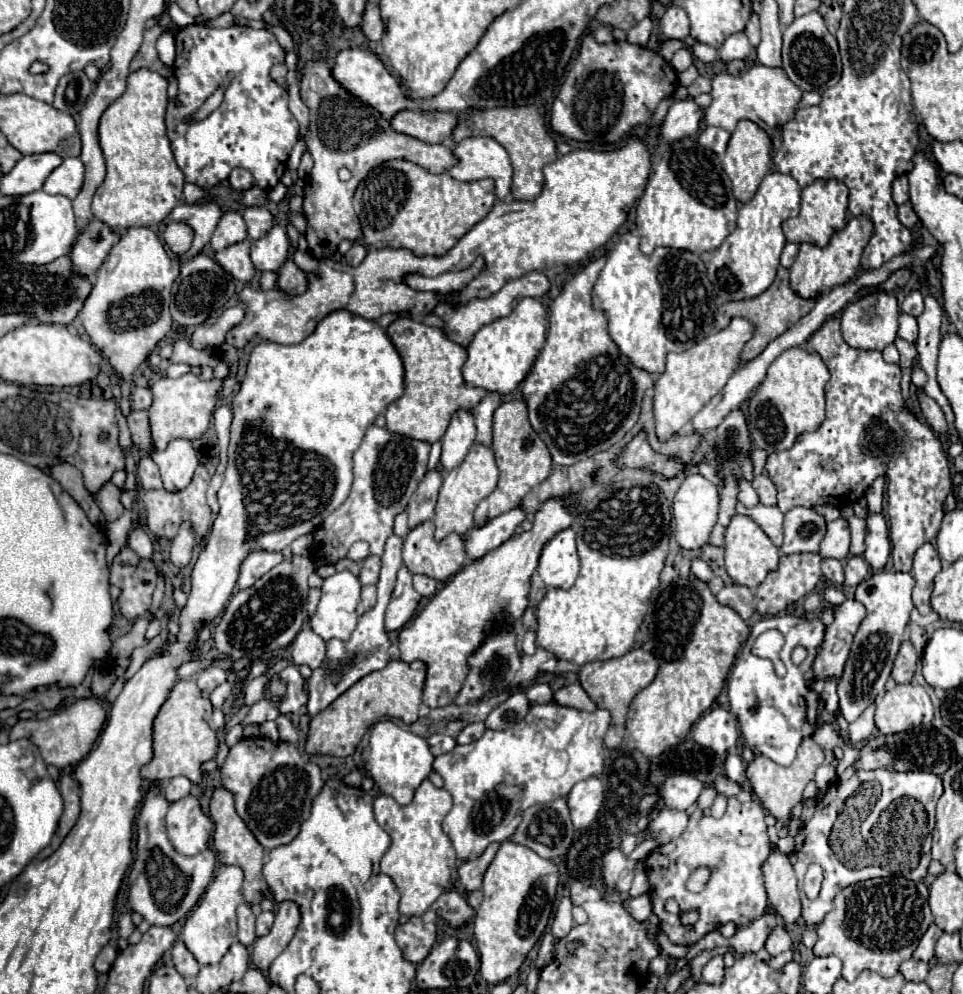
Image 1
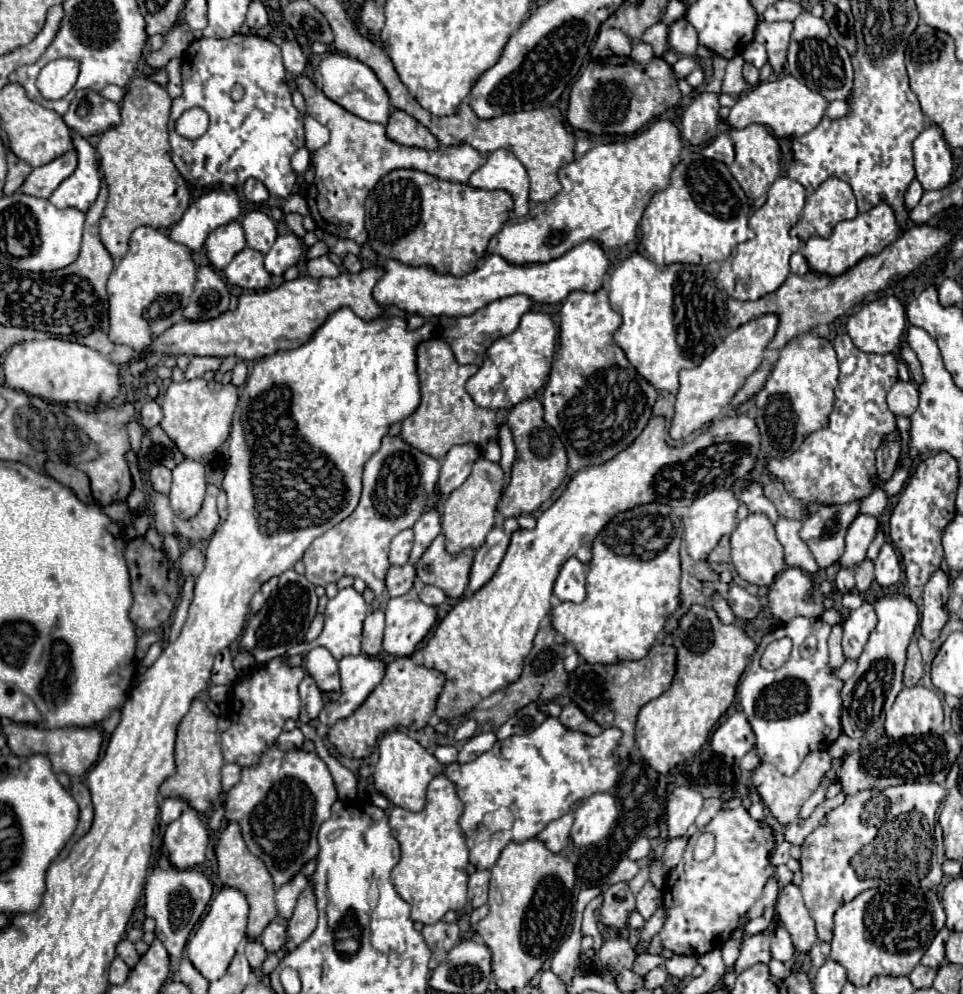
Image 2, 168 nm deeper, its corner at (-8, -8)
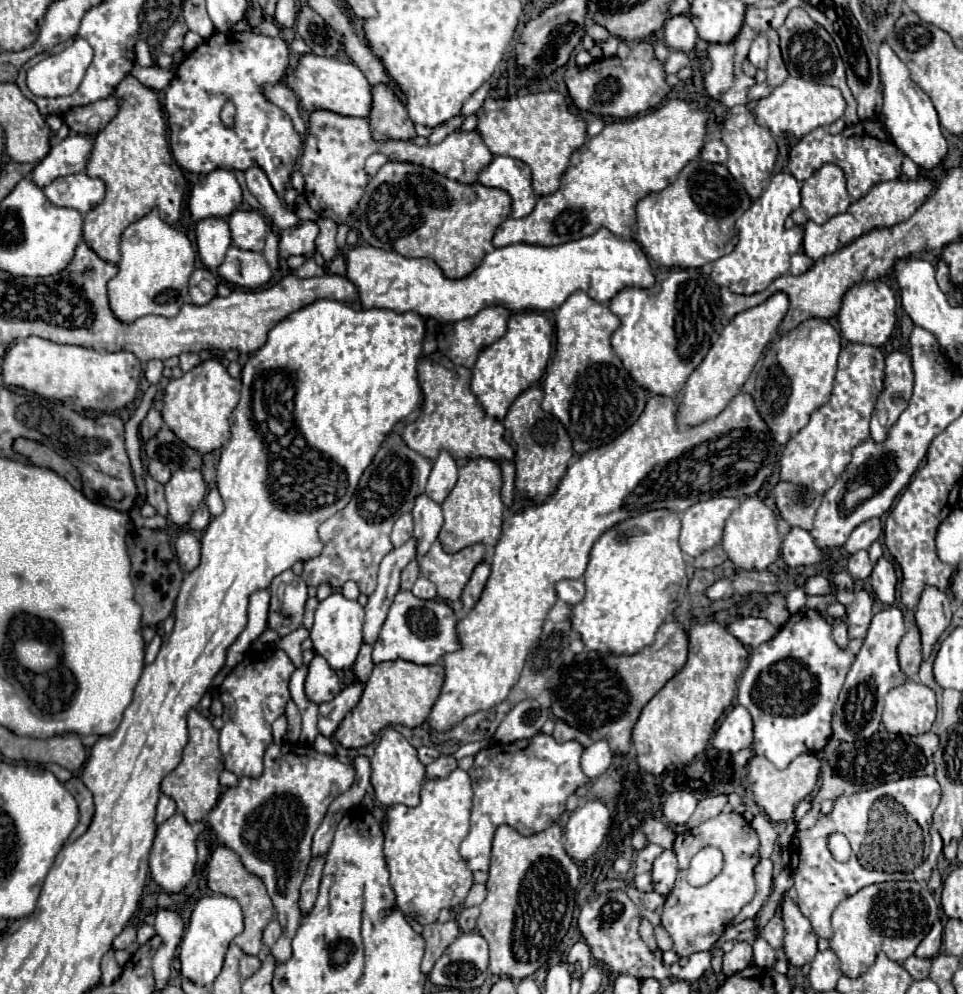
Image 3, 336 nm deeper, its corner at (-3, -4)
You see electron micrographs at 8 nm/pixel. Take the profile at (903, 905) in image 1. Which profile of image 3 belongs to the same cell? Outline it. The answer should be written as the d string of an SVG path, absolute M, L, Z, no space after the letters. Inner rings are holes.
M882 882L858 890L854 896L840 902L832 914L834 936L830 948L842 962L842 972L850 978L862 976L874 964L882 950L890 960L902 964L914 954L916 946L926 938L932 924L938 920L938 904L930 888L922 882Z

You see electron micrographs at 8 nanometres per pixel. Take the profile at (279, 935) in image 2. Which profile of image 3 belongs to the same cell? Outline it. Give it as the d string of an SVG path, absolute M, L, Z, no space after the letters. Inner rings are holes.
M272 920L272 922L266 926L266 930L264 930L264 936L262 936L262 944L264 944L264 946L268 946L268 948L272 948L272 946L274 946L274 942L278 940L280 932L282 932L280 924L278 924L276 920Z

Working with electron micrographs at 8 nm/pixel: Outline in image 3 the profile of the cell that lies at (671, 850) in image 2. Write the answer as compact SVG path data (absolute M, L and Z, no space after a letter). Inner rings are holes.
M664 850L656 860L652 868L652 880L654 880L654 890L662 896L666 896L676 880L678 866L676 866L676 856L672 850Z

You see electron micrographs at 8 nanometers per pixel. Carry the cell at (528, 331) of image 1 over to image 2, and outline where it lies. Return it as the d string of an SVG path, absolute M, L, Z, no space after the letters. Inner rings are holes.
M535 310L527 312L513 334L503 336L489 346L483 366L475 376L469 378L465 386L467 392L477 406L491 410L509 410L521 400L535 396L547 382L555 354L555 342L557 326L553 324L551 316Z

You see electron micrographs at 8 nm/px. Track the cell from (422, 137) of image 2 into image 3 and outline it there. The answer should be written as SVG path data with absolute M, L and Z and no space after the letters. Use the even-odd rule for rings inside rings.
M374 86L372 96L370 124L374 140L414 140L418 136L406 108L388 86Z

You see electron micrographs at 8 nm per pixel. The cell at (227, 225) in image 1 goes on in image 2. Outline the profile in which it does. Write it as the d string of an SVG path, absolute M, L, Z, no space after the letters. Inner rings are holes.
M237 220L215 228L205 240L207 258L219 270L223 270L233 260L233 256L241 252L245 246L247 242L243 236L243 228Z

